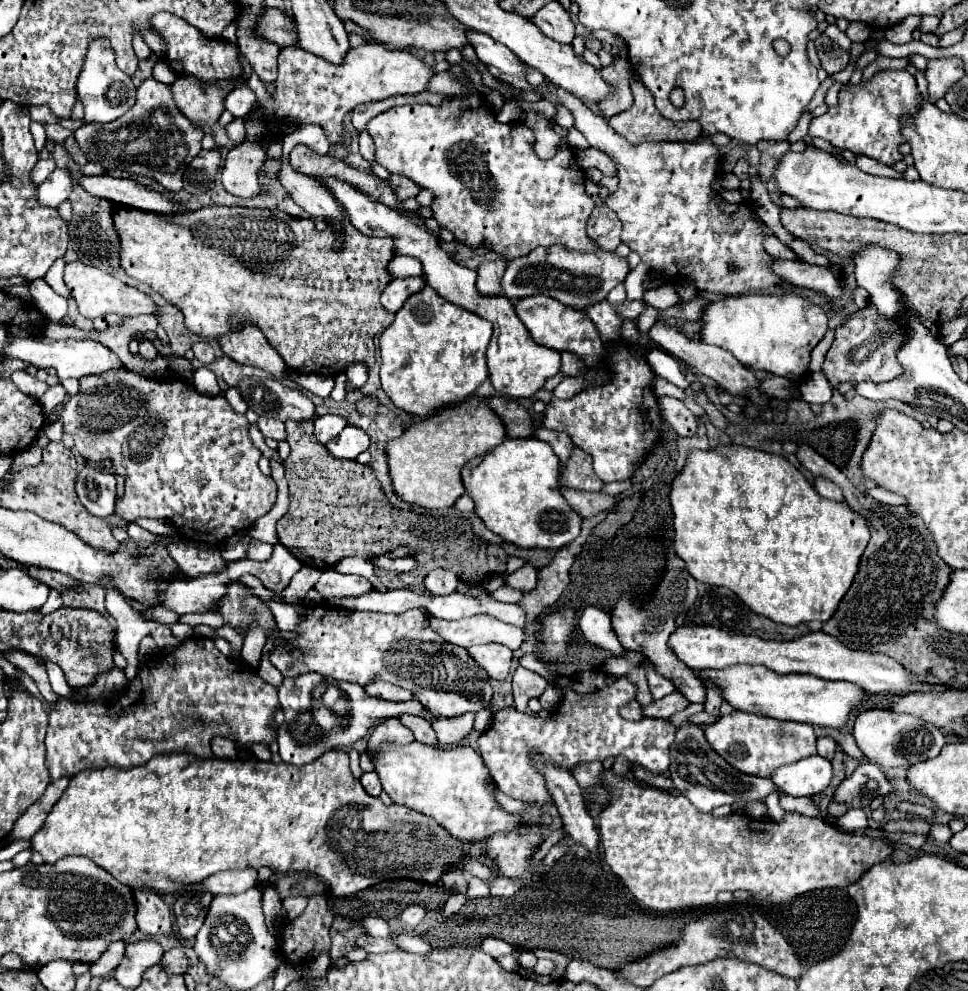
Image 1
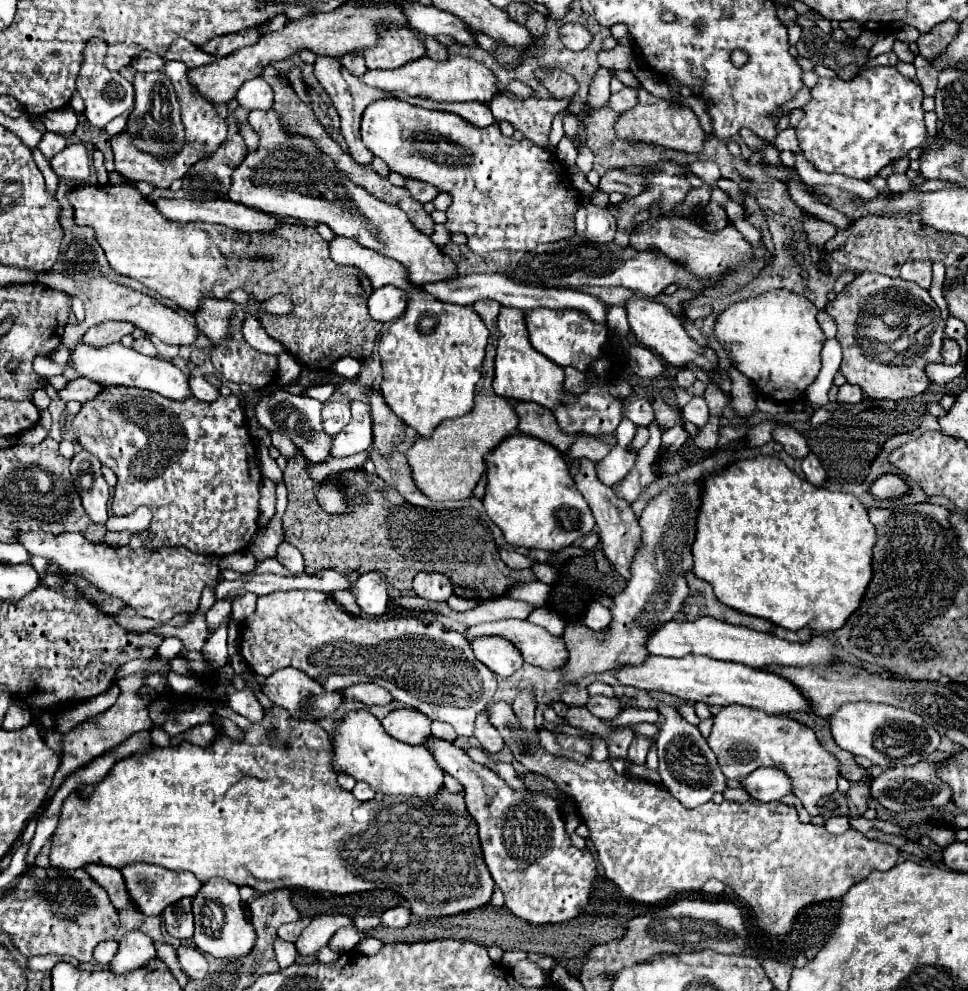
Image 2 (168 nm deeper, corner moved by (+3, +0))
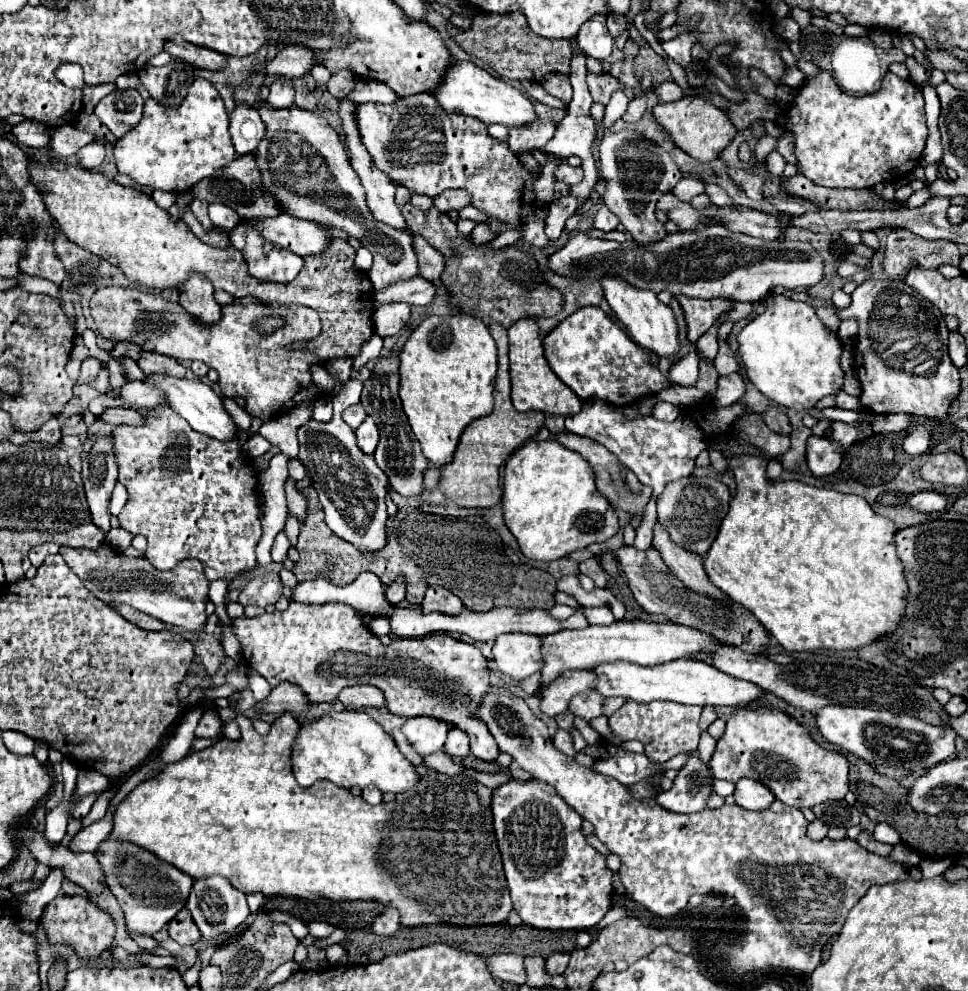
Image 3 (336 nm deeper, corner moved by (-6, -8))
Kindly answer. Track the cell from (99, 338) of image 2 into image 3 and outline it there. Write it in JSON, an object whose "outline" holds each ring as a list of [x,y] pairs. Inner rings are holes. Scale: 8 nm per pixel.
{"outline":[[[87,358],[85,362],[83,362],[83,366],[81,366],[81,374],[79,374],[79,378],[77,378],[77,384],[87,384],[87,382],[91,382],[91,380],[95,380],[95,376],[99,374],[99,368],[103,368],[105,364],[101,362],[101,360],[97,360],[97,358]]]}

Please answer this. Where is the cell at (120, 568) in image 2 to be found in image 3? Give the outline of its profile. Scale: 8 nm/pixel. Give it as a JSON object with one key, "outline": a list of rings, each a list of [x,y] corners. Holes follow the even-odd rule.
{"outline":[[[107,544],[107,552],[95,552],[89,548],[61,546],[61,556],[67,566],[81,578],[83,586],[101,602],[129,604],[135,610],[153,616],[169,626],[179,626],[187,632],[203,632],[207,614],[205,604],[209,600],[209,582],[205,580],[203,566],[195,558],[181,560],[173,570],[161,572],[151,566],[147,558],[131,558],[117,552]]]}

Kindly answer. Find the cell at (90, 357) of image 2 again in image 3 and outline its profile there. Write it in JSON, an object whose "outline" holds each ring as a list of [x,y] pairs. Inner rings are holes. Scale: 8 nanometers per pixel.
{"outline":[[[149,376],[149,380],[145,382],[147,386],[157,386],[161,388],[165,394],[167,394],[167,400],[169,400],[169,406],[181,416],[185,418],[193,430],[205,434],[205,436],[211,436],[215,440],[233,440],[233,438],[239,438],[239,428],[237,424],[233,422],[233,418],[227,414],[225,406],[223,406],[223,400],[219,394],[215,394],[207,384],[199,382],[199,380],[173,380],[171,376]]]}

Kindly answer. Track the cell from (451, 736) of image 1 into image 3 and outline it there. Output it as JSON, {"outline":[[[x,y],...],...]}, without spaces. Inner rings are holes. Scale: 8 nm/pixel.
{"outline":[[[451,728],[443,750],[449,756],[459,756],[459,758],[469,756],[469,736],[463,730],[459,730],[459,728]]]}

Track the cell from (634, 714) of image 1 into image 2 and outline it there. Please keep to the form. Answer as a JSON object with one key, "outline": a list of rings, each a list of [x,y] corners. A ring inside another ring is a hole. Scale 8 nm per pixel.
{"outline":[[[592,696],[586,702],[586,708],[602,720],[612,720],[616,716],[620,716],[622,706],[620,706],[620,698],[606,698],[606,696]]]}

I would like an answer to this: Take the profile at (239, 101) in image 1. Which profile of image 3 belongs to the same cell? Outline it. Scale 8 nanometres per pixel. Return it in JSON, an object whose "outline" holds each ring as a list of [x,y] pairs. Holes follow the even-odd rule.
{"outline":[[[277,78],[271,88],[269,88],[269,98],[267,102],[273,104],[275,108],[287,108],[293,104],[295,100],[295,90],[293,90],[293,82],[287,78]]]}

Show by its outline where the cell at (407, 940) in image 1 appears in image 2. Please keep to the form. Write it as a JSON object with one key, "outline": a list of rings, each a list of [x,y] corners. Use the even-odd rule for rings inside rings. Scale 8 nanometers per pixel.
{"outline":[[[362,938],[360,940],[360,944],[358,944],[358,950],[362,952],[362,954],[368,954],[368,956],[374,956],[374,954],[378,954],[380,950],[382,950],[382,942],[380,940],[376,940],[376,938]]]}

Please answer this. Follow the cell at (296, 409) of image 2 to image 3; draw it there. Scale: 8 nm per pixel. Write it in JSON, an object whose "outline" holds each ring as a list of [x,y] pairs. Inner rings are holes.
{"outline":[[[335,414],[327,424],[309,420],[299,428],[299,446],[299,458],[319,494],[327,526],[359,552],[379,552],[387,544],[385,496],[389,486],[387,476],[381,472],[373,456],[363,454],[359,448],[355,430],[343,422],[341,414]]]}

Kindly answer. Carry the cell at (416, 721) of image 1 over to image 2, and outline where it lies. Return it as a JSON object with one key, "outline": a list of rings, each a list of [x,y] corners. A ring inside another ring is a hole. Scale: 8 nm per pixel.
{"outline":[[[428,736],[424,740],[424,748],[430,750],[430,754],[436,758],[436,762],[450,774],[454,776],[460,784],[466,788],[466,808],[468,814],[476,820],[478,824],[478,838],[480,846],[484,852],[486,866],[496,882],[496,886],[502,890],[506,898],[506,906],[520,916],[522,920],[528,922],[566,922],[578,916],[590,896],[590,886],[596,876],[596,862],[592,850],[584,848],[574,848],[570,842],[570,836],[564,830],[564,818],[558,810],[558,802],[544,792],[514,792],[502,778],[498,778],[496,772],[492,772],[488,766],[482,766],[474,762],[468,752],[454,742],[446,742],[436,736]]]}

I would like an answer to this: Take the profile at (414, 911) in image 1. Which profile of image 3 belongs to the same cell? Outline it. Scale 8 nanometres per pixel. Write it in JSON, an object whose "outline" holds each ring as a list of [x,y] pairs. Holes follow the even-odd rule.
{"outline":[[[385,908],[371,924],[371,930],[381,936],[395,934],[399,930],[399,912],[395,908]]]}

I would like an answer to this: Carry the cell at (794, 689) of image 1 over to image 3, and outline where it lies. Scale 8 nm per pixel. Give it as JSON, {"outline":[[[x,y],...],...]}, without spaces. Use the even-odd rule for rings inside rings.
{"outline":[[[681,658],[671,660],[667,664],[655,666],[639,666],[633,662],[603,662],[591,668],[597,676],[595,690],[601,696],[623,696],[627,700],[635,700],[639,704],[649,704],[655,700],[671,700],[679,704],[697,704],[697,706],[747,706],[757,700],[763,690],[745,680],[733,678],[705,662]]]}

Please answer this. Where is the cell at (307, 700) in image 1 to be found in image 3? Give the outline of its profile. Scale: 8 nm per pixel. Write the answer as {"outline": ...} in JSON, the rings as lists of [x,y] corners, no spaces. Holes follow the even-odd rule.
{"outline":[[[279,684],[277,688],[271,690],[271,694],[263,700],[255,704],[255,712],[259,714],[269,714],[269,716],[277,716],[279,712],[307,712],[309,708],[309,700],[305,700],[305,696],[301,696],[301,688],[297,688],[295,684]]]}

